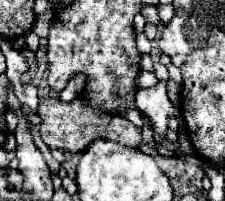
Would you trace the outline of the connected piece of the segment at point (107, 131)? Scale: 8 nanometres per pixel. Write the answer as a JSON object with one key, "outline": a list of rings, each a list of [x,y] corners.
{"outline":[[[45,98],[39,102],[39,114],[41,114],[41,138],[51,150],[59,152],[85,152],[87,146],[99,138],[119,142],[129,148],[141,146],[141,132],[123,118],[105,116],[89,106],[83,106],[83,98],[75,98],[71,102],[61,102],[59,98]]]}

